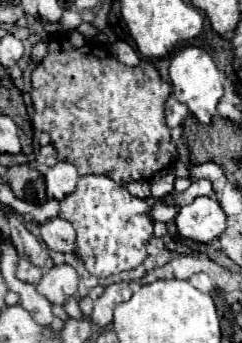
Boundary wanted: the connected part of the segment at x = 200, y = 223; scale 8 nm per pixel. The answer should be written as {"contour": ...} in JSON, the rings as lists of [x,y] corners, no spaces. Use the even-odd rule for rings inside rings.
{"contour":[[[197,197],[177,211],[175,225],[181,237],[211,243],[225,231],[225,213],[213,197]]]}

